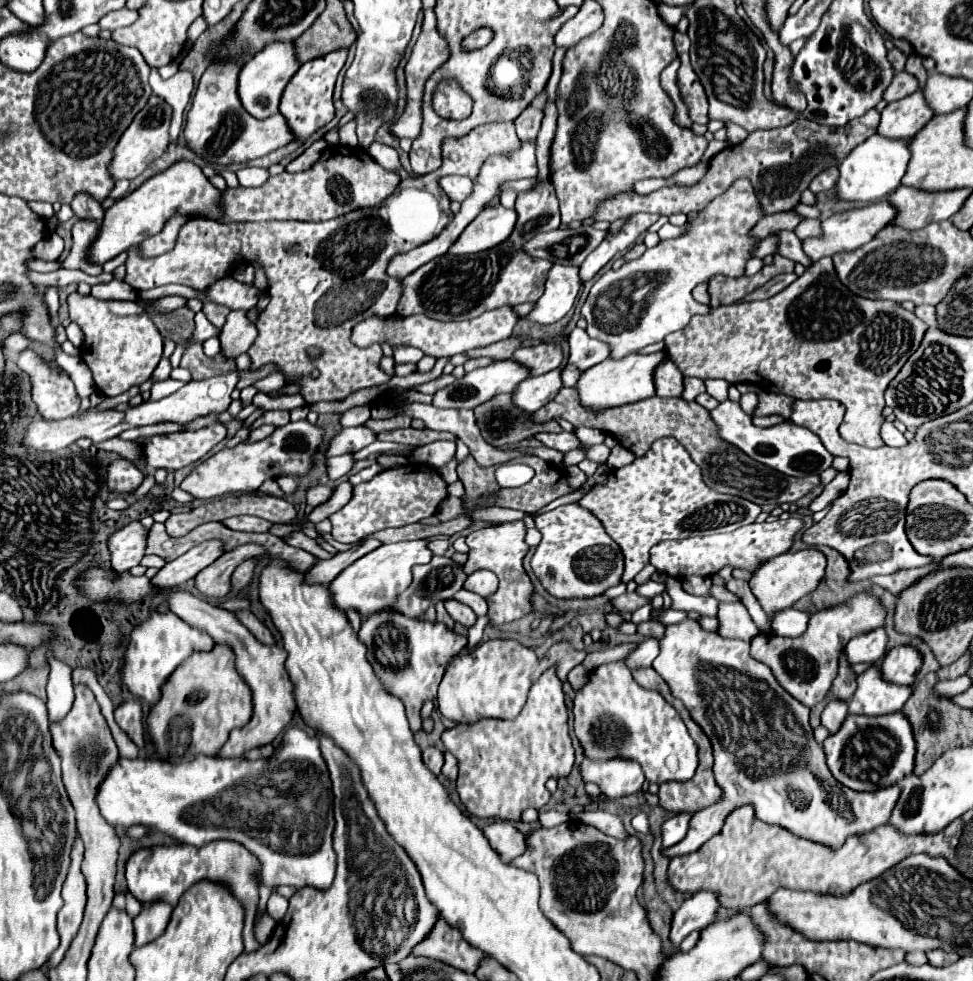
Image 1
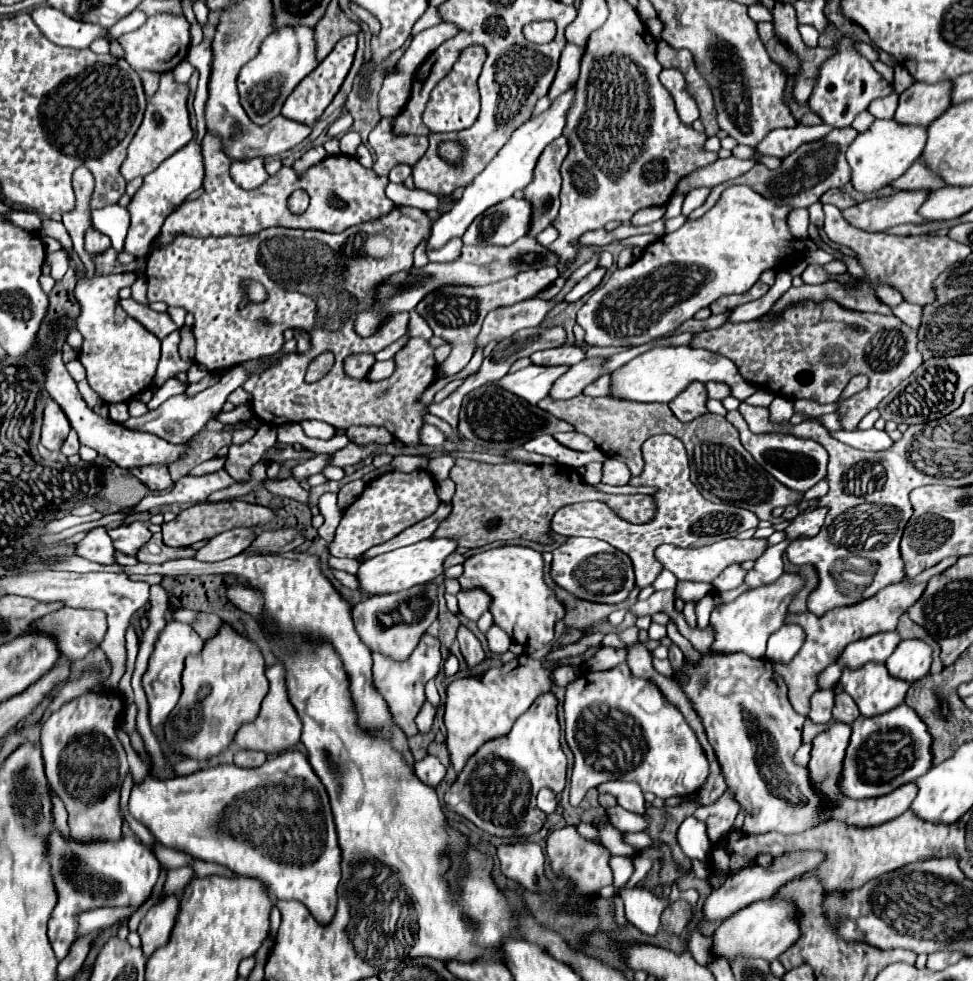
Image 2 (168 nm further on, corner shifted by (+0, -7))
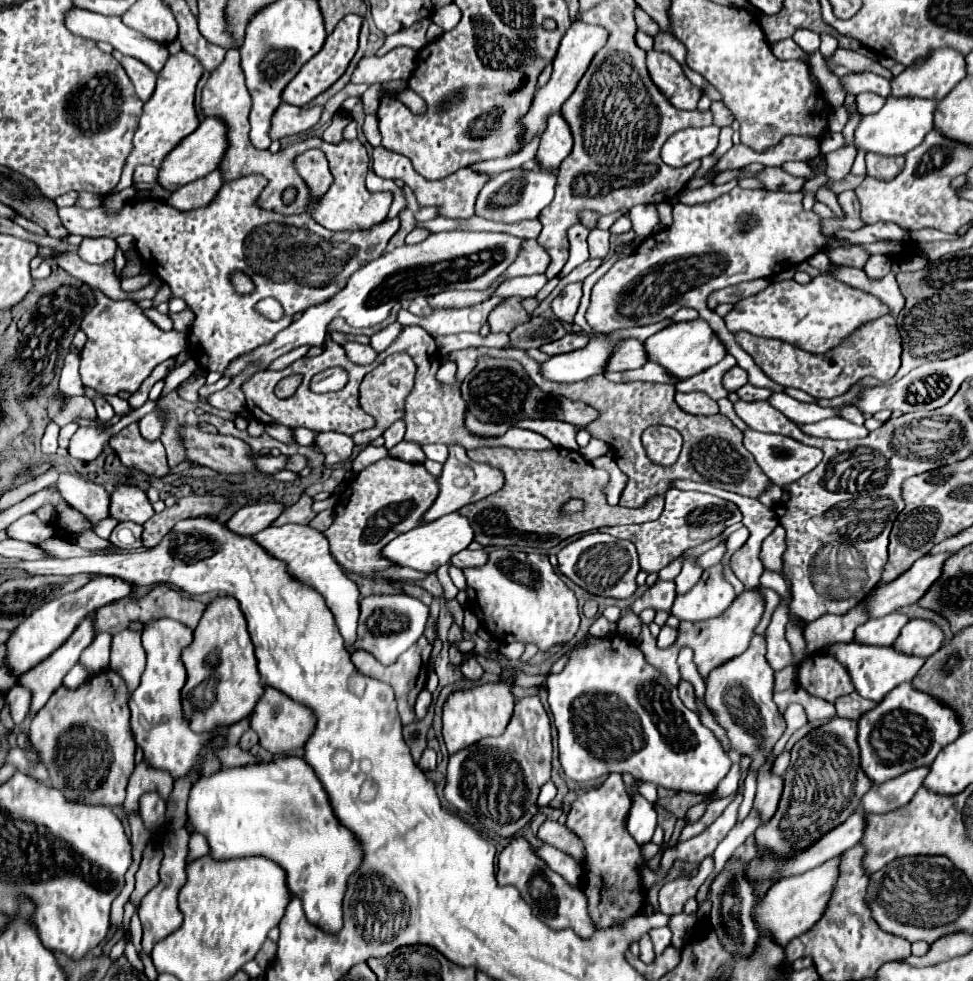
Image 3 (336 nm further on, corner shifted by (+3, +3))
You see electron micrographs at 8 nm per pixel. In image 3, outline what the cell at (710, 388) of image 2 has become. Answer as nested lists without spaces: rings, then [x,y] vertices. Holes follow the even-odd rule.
[[[733,367],[725,373],[723,377],[723,387],[729,391],[737,391],[739,387],[743,387],[747,383],[747,371],[741,367]]]

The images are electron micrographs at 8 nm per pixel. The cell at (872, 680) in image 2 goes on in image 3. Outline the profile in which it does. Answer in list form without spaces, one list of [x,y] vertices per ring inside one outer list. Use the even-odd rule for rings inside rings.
[[[835,643],[833,647],[827,647],[823,651],[833,653],[847,667],[847,671],[855,683],[855,689],[859,691],[861,697],[873,699],[877,703],[897,685],[911,681],[925,663],[923,657],[905,655],[905,653],[897,651],[895,647],[871,647],[871,645],[857,645],[857,643],[841,643],[839,645],[839,643]]]

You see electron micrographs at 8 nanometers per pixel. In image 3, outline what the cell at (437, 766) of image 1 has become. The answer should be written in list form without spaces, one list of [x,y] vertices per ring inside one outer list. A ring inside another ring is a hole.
[[[425,749],[423,751],[423,755],[421,755],[421,761],[419,761],[419,767],[423,769],[423,771],[433,771],[435,769],[435,751],[433,749]]]

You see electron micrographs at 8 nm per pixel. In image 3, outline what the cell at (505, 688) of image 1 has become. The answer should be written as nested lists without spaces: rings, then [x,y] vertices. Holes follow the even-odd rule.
[[[503,679],[497,683],[479,685],[475,689],[455,691],[443,707],[443,739],[448,753],[457,753],[485,737],[501,735],[511,719],[513,703],[515,699],[511,695],[511,683]]]

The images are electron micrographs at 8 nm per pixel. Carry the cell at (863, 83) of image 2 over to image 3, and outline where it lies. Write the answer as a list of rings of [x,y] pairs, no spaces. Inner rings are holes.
[[[857,73],[857,75],[847,75],[841,77],[841,83],[845,87],[847,93],[859,95],[863,91],[871,91],[877,93],[881,97],[889,97],[891,95],[891,83],[887,79],[881,79],[873,73]]]

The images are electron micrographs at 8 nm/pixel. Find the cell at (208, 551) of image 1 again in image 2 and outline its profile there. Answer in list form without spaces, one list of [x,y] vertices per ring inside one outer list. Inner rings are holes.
[[[232,529],[232,531],[224,531],[216,537],[212,537],[204,547],[200,547],[194,555],[196,561],[204,561],[204,563],[214,563],[214,561],[224,561],[230,559],[238,553],[242,553],[256,537],[254,529]]]

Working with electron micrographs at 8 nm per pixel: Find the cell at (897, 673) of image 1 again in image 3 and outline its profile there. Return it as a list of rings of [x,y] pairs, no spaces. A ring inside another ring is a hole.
[[[911,619],[901,629],[901,635],[893,647],[905,651],[907,655],[925,655],[927,659],[941,647],[943,639],[945,635],[937,623],[929,619]]]

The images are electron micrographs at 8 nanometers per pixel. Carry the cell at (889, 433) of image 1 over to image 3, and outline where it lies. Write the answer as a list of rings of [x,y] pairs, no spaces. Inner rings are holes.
[[[831,417],[831,419],[823,419],[819,423],[797,423],[797,427],[805,433],[805,435],[813,435],[813,437],[825,437],[825,439],[859,439],[867,435],[867,429],[861,425],[853,425],[841,417]]]

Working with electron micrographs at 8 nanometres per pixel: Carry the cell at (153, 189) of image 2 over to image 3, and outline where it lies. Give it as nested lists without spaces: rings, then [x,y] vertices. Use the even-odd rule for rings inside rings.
[[[207,117],[203,123],[193,131],[191,137],[187,137],[183,143],[179,143],[167,157],[165,163],[159,169],[159,179],[157,183],[163,185],[167,191],[177,191],[179,187],[205,177],[207,173],[215,171],[221,165],[221,159],[225,157],[225,151],[229,147],[227,141],[227,125],[223,123],[221,117]]]

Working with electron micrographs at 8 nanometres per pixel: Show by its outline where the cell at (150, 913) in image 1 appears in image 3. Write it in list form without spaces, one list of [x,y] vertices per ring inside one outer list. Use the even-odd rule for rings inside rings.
[[[177,829],[177,831],[167,833],[167,837],[163,841],[163,853],[165,853],[165,857],[163,857],[163,863],[161,863],[161,869],[159,869],[161,881],[159,881],[157,887],[153,887],[143,897],[141,907],[139,907],[139,919],[141,919],[141,925],[143,925],[143,951],[145,953],[151,953],[151,949],[157,941],[161,941],[167,935],[171,935],[173,931],[177,931],[183,923],[183,913],[179,911],[177,895],[187,881],[185,867],[187,867],[187,855],[189,855],[189,833],[185,829]]]

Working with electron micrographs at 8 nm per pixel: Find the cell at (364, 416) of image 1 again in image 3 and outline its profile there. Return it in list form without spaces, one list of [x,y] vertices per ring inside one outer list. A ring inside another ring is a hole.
[[[303,493],[301,499],[295,505],[287,507],[273,525],[285,525],[285,523],[301,523],[301,525],[307,525],[317,515],[311,505],[313,505],[313,497],[309,497],[309,495]]]

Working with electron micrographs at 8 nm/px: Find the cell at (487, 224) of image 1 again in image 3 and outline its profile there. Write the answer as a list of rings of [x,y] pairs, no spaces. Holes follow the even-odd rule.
[[[511,169],[495,175],[479,193],[475,213],[479,217],[501,221],[501,223],[517,223],[523,219],[537,219],[539,213],[551,203],[555,193],[557,175],[551,171],[527,171],[527,169]]]

